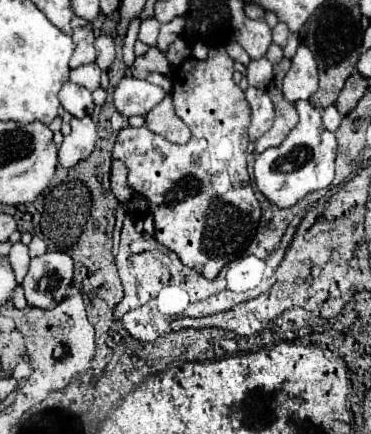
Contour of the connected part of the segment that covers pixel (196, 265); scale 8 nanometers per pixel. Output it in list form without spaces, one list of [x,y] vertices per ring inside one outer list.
[[[212,47],[206,59],[200,61],[188,57],[178,67],[174,67],[170,75],[174,111],[192,131],[192,137],[186,145],[172,145],[144,125],[138,129],[124,127],[118,133],[112,151],[112,157],[124,161],[128,167],[128,185],[150,201],[156,241],[172,249],[186,267],[196,269],[206,279],[214,279],[224,265],[244,255],[256,235],[260,221],[260,205],[246,171],[250,105],[244,99],[242,89],[232,79],[232,65],[234,61],[224,47]]]

